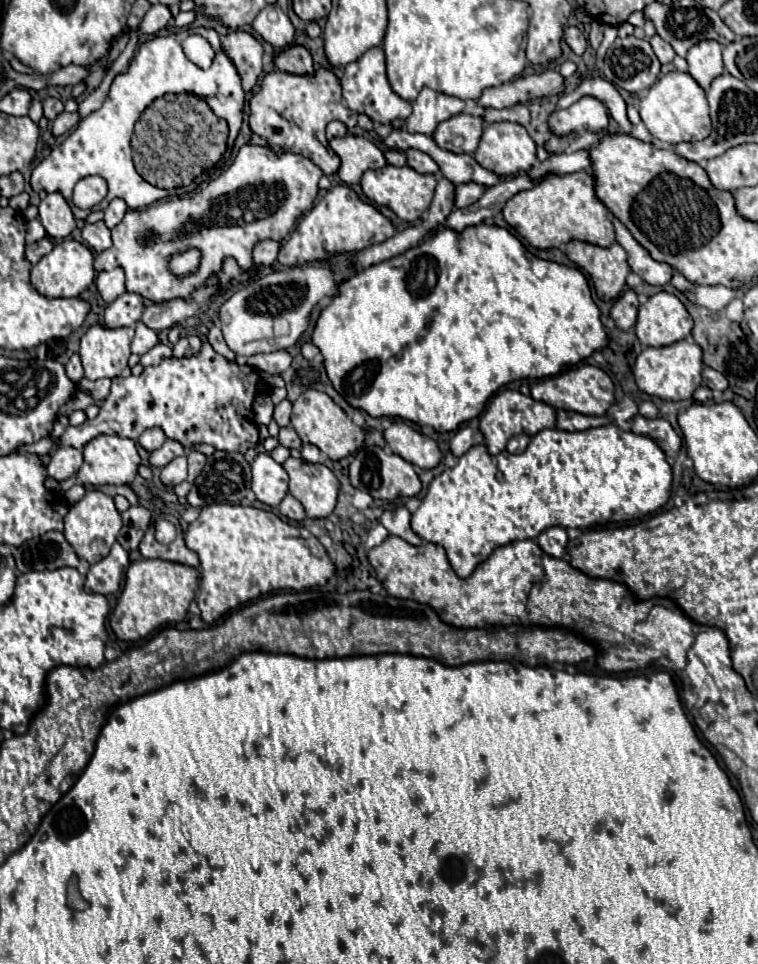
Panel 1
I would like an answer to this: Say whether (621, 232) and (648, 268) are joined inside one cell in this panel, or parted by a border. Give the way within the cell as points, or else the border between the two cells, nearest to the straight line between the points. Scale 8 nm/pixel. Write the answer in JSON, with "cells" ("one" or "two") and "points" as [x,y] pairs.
{"cells":"one","points":[[638,254]]}

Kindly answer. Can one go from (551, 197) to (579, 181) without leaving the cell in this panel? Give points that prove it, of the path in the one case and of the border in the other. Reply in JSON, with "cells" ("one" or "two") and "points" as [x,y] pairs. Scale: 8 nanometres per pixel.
{"cells":"one","points":[[565,187]]}

